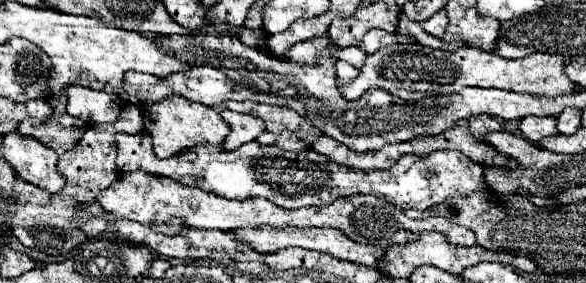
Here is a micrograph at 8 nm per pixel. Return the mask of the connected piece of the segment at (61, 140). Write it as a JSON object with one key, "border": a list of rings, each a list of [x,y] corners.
{"border":[[[61,95],[61,99],[53,99],[51,103],[55,107],[55,113],[47,123],[39,123],[39,119],[29,117],[29,119],[21,121],[17,131],[21,135],[35,137],[43,145],[51,147],[57,155],[63,155],[65,151],[69,151],[73,145],[79,143],[87,125],[83,121],[73,119],[65,111],[65,95]]]}

